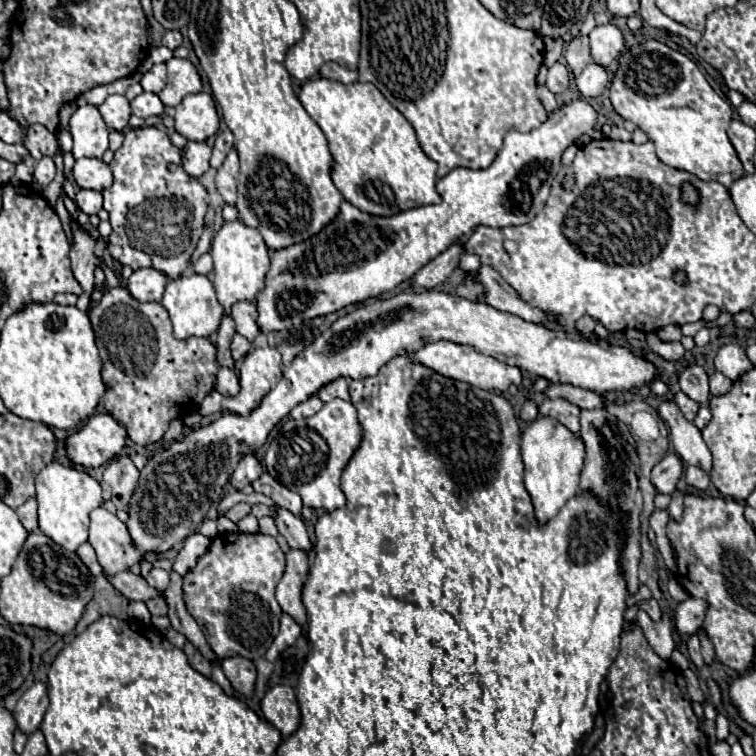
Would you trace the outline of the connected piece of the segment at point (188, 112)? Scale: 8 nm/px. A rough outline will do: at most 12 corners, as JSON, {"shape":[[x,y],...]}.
{"shape":[[209,94],[183,98],[175,108],[175,130],[205,142],[219,130]]}

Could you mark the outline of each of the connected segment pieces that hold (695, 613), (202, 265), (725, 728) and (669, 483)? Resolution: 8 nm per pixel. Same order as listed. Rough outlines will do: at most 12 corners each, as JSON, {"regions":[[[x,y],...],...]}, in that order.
{"regions":[[[681,602],[673,616],[679,636],[695,634],[703,624],[707,602]],[[203,254],[193,270],[197,274],[209,274],[213,270],[211,254]],[[718,711],[716,737],[718,741],[729,736],[729,721],[724,713]],[[667,454],[651,470],[661,494],[673,494],[681,476],[681,460]]]}

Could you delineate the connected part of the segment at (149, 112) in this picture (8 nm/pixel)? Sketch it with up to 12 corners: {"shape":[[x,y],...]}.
{"shape":[[153,92],[133,98],[131,112],[139,118],[163,114],[163,102]]}

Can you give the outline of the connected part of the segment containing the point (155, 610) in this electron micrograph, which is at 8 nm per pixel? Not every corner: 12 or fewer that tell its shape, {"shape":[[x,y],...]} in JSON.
{"shape":[[161,596],[149,600],[151,616],[167,616],[167,602]]}

